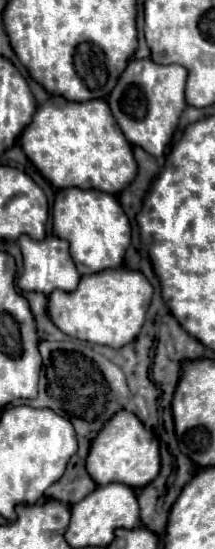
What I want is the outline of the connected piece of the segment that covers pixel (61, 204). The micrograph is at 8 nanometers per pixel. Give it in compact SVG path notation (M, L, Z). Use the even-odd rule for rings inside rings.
M65 188L59 190L53 204L53 232L69 242L71 256L81 274L95 274L123 264L125 250L131 244L131 226L119 200L99 190ZM81 266L89 270L81 270Z

